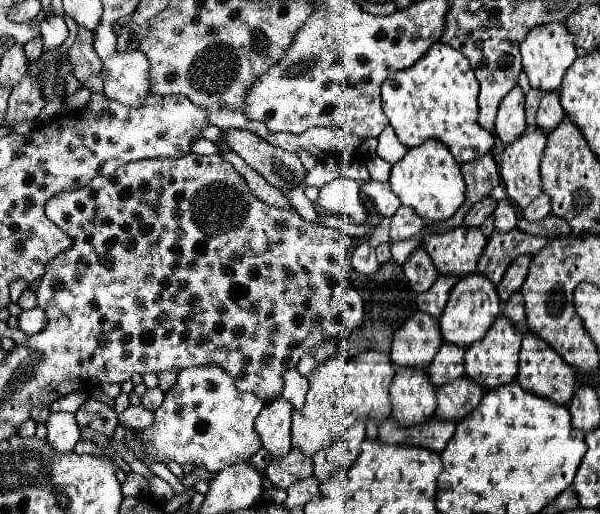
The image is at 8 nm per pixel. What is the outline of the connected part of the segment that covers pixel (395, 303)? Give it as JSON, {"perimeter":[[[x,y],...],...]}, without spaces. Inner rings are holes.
{"perimeter":[[[389,260],[373,276],[355,274],[353,286],[357,288],[357,292],[361,294],[363,302],[365,302],[363,328],[361,328],[361,332],[359,330],[353,332],[353,336],[351,336],[351,342],[353,342],[355,350],[363,352],[363,350],[375,348],[379,352],[389,352],[389,344],[391,344],[393,332],[405,320],[409,320],[409,316],[413,316],[413,312],[415,312],[415,298],[417,298],[417,294],[409,288],[409,284],[405,280],[405,274],[403,274],[403,268],[399,264],[395,264],[393,260]]]}

